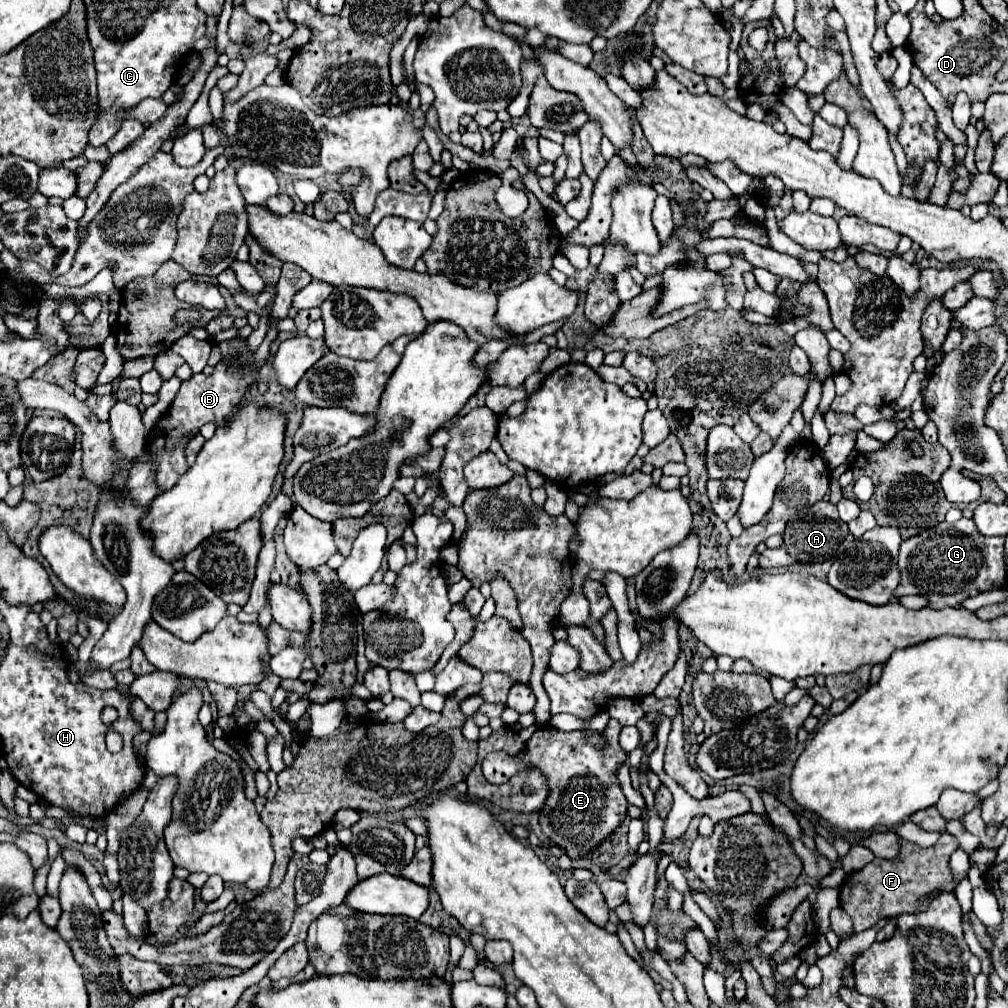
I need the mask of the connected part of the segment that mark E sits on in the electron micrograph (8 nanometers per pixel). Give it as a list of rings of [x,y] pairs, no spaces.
[[[609,720],[603,730],[609,738],[609,748],[605,752],[589,746],[583,732],[561,732],[553,726],[537,728],[525,744],[525,770],[541,770],[549,786],[547,800],[539,810],[541,830],[573,862],[593,852],[623,824],[627,816],[627,800],[615,778],[615,766],[627,758],[627,752],[619,746],[619,732],[621,724]]]

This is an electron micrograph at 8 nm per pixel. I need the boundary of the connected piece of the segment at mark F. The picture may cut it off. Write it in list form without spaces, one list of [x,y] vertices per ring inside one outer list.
[[[941,834],[939,842],[931,848],[919,848],[913,844],[903,842],[901,854],[895,860],[875,858],[871,864],[861,868],[859,872],[847,874],[845,882],[841,884],[839,900],[843,910],[853,920],[853,930],[861,932],[873,926],[879,918],[885,916],[899,916],[905,912],[913,912],[915,896],[925,896],[939,886],[951,888],[951,874],[949,874],[949,856],[959,848],[959,842],[951,834]]]

